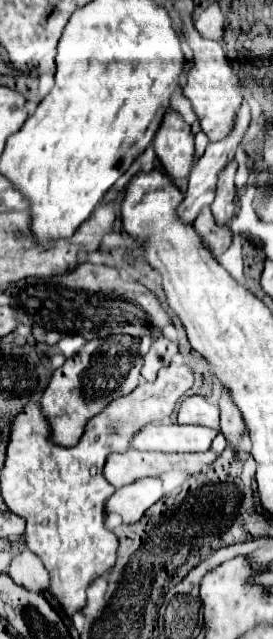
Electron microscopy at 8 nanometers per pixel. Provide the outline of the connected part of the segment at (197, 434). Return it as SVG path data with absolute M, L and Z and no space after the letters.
M145 426L131 438L131 446L137 450L161 450L161 452L207 452L211 448L215 430L205 426Z

